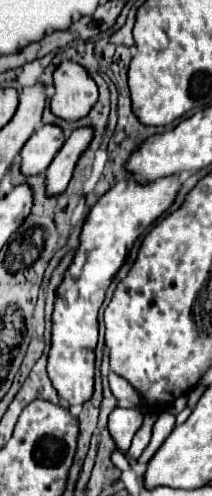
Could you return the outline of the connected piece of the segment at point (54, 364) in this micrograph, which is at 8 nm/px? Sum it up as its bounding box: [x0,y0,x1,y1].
[49,174,181,406]

